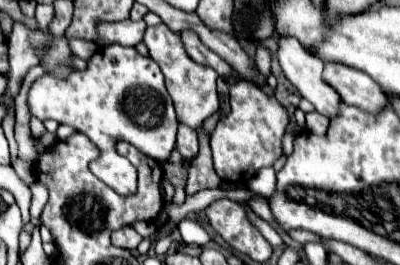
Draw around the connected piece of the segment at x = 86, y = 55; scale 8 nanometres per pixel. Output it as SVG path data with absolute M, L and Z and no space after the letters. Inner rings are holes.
M70 40L70 46L72 46L72 52L82 60L90 60L94 56L94 52L98 50L96 44L90 44L86 40Z

